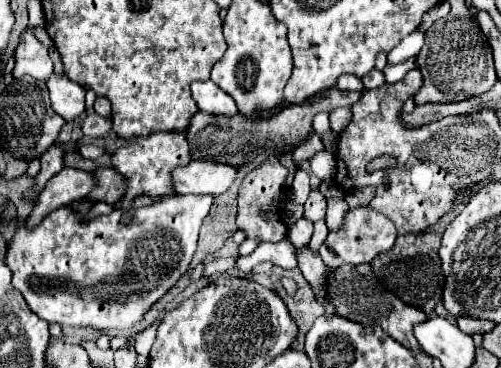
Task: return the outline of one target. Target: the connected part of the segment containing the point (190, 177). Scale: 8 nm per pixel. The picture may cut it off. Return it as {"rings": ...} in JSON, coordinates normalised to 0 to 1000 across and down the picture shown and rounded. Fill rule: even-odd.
{"rings":[[[387,435],[383,446],[351,457],[343,489],[355,527],[435,533],[467,500],[471,462],[475,462],[471,451],[455,451],[455,446]]]}

